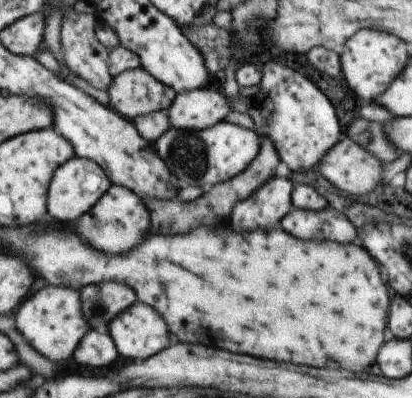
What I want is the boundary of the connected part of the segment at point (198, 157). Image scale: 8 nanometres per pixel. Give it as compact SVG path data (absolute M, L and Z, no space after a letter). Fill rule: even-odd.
M221 120L204 130L170 127L152 144L172 174L176 175L181 188L193 185L206 191L215 184L243 173L260 154L262 141L256 130Z

